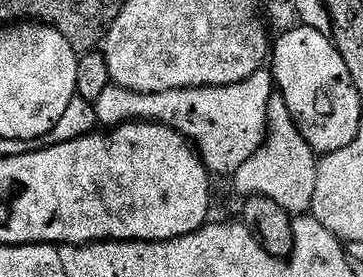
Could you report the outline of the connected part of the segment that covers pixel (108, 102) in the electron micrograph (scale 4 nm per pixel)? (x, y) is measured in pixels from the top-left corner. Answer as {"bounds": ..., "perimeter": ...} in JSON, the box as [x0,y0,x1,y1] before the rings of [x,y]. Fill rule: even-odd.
{"bounds":[44,70,271,177],"perimeter":[[[259,70],[247,81],[239,81],[226,87],[192,87],[182,91],[168,91],[154,95],[140,95],[116,85],[110,85],[94,104],[75,98],[67,105],[67,113],[59,117],[59,125],[44,137],[44,146],[54,147],[56,143],[66,143],[80,135],[88,135],[94,130],[97,119],[105,129],[121,127],[124,123],[144,121],[162,123],[175,129],[189,140],[210,176],[231,177],[261,147],[265,139],[267,105],[271,94],[271,79],[264,70]],[[97,109],[97,115],[93,112]]]}

